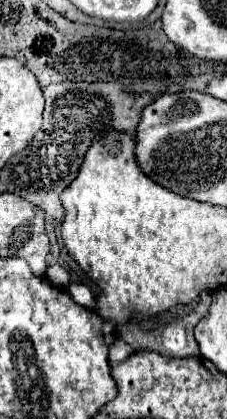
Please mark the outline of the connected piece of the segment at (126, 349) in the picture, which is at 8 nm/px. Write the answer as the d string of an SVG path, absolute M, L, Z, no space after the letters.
M116 339L116 343L112 343L110 345L110 353L108 353L108 359L110 361L114 361L114 363L118 363L118 361L124 361L128 355L132 355L132 347L126 343L126 341L122 341L122 339Z

